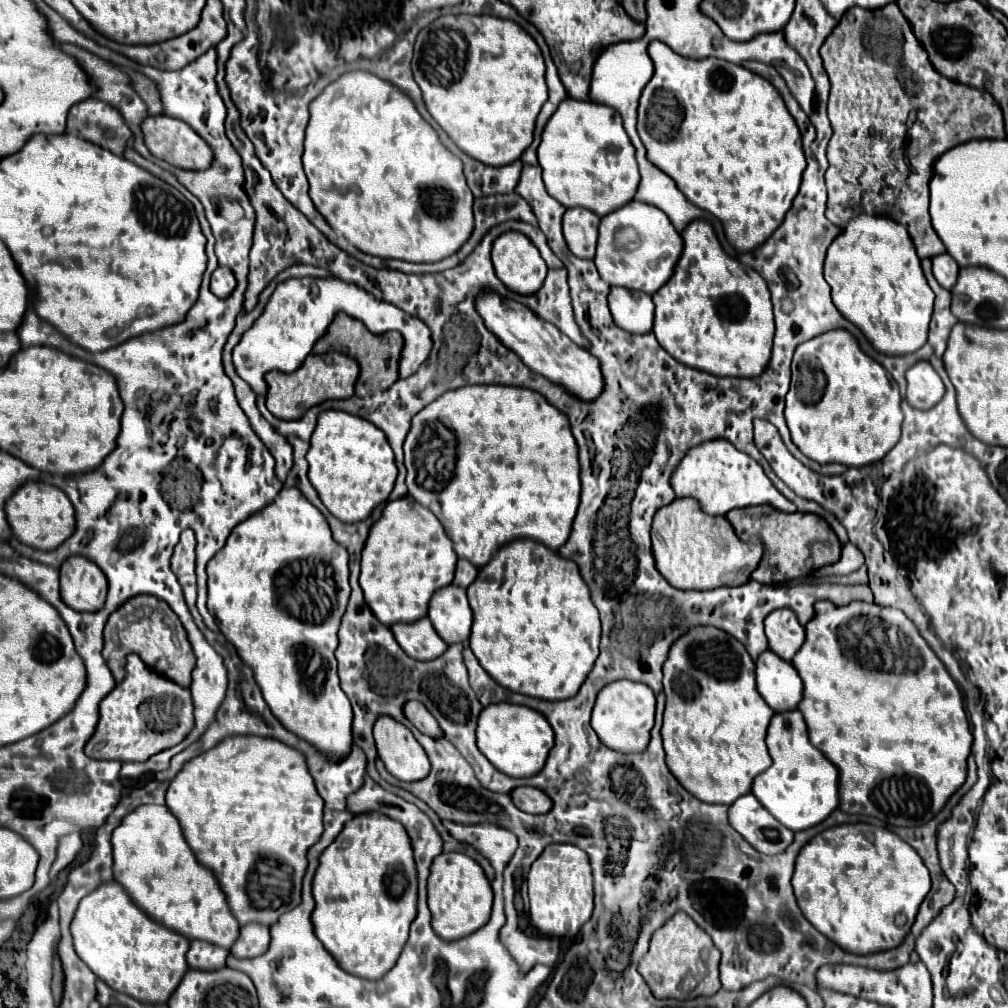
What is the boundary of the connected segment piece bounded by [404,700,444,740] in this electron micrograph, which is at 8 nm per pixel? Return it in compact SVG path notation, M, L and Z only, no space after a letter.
M418 700L406 702L404 714L406 714L406 718L408 718L422 734L426 734L426 736L430 736L430 738L434 738L434 740L444 736L444 732L442 732L442 728L438 726L436 718L428 712L428 708L426 708L422 702L418 702Z

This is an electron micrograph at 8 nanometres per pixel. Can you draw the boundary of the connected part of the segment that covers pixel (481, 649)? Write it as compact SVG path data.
M518 538L496 550L492 560L478 568L476 580L468 586L468 600L474 612L470 648L496 682L514 692L546 700L566 700L578 692L600 653L600 617L576 562L562 558L540 542Z

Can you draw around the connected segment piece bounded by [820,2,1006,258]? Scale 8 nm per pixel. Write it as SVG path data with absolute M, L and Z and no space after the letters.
M894 2L888 4L888 6L884 6L884 8L878 8L878 10L866 10L866 8L858 8L858 6L850 8L842 16L842 20L834 28L834 32L822 44L820 54L822 54L824 68L826 68L826 74L830 78L830 84L832 84L832 88L830 88L830 100L828 100L828 118L830 118L830 124L834 128L832 140L828 144L828 162L830 162L830 168L826 170L826 186L828 186L828 210L826 210L826 218L832 224L844 228L852 218L856 218L862 212L868 212L868 214L876 212L878 216L890 216L898 224L906 226L906 230L910 232L910 236L912 236L912 240L916 244L916 252L918 252L920 258L934 258L934 256L942 254L946 248L944 248L942 240L938 238L938 234L934 232L932 222L930 222L930 214L928 214L928 182L930 182L930 178L934 174L934 162L944 152L948 152L950 148L954 148L958 144L964 144L968 140L974 140L974 138L1006 138L1000 106L996 104L996 100L992 98L992 94L988 90L978 90L978 88L972 88L972 86L964 86L960 82L952 82L952 80L944 78L940 72L936 72L936 68L928 60L926 50L916 40L912 28L910 28L910 22L904 18L904 14L900 12L900 8Z

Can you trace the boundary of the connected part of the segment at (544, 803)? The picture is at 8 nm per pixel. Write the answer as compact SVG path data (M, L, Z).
M520 786L510 792L510 798L522 812L528 814L546 814L552 808L552 800L540 788Z

